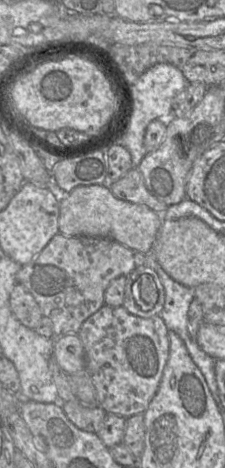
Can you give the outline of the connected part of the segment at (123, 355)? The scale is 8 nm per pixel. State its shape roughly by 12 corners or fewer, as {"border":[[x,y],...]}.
{"border":[[103,305],[78,336],[107,414],[143,414],[169,357],[159,316]]}

